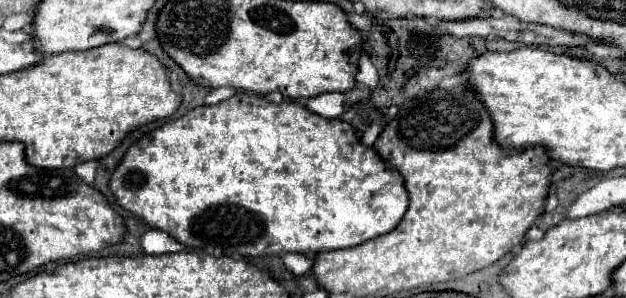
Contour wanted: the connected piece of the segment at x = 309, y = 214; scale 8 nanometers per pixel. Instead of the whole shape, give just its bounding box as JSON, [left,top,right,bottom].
[109,93,409,257]

